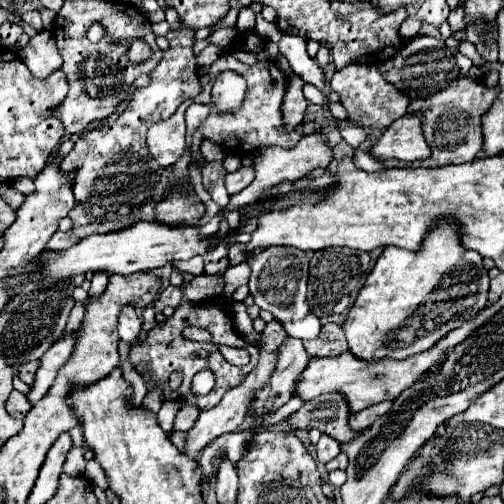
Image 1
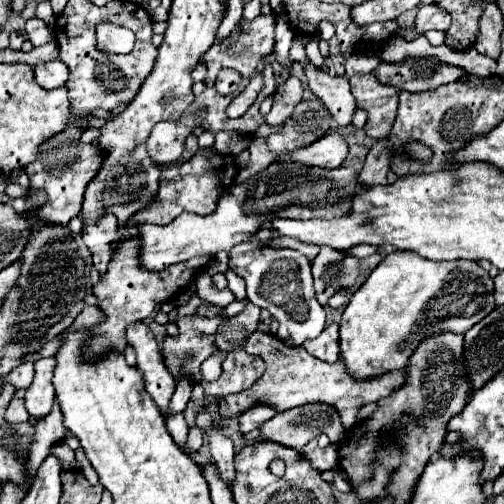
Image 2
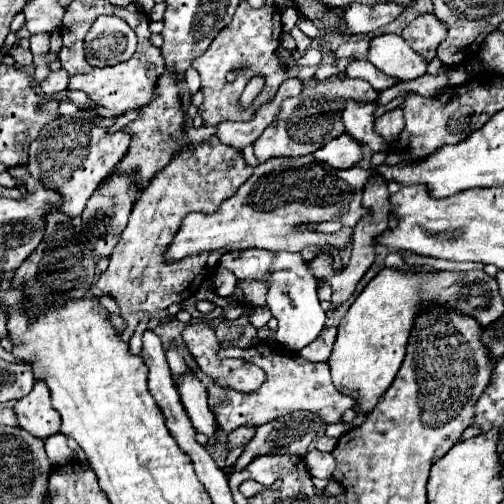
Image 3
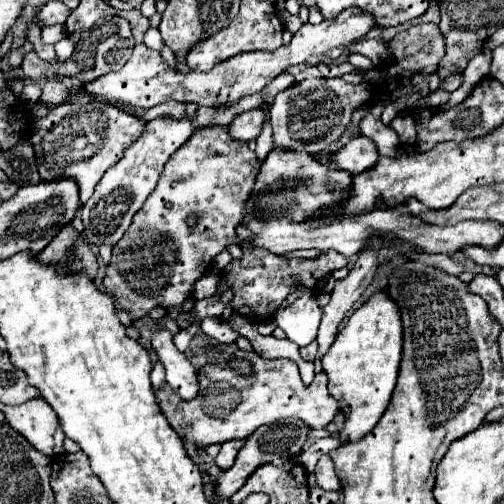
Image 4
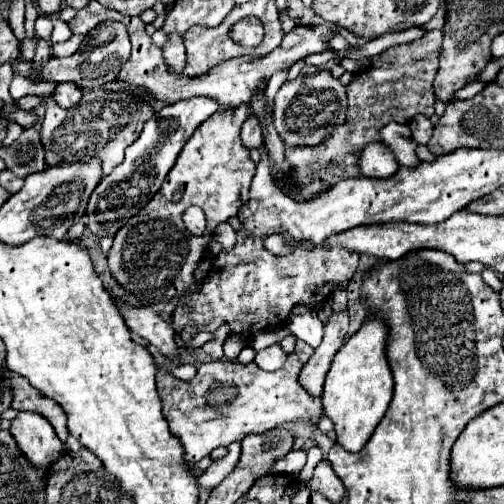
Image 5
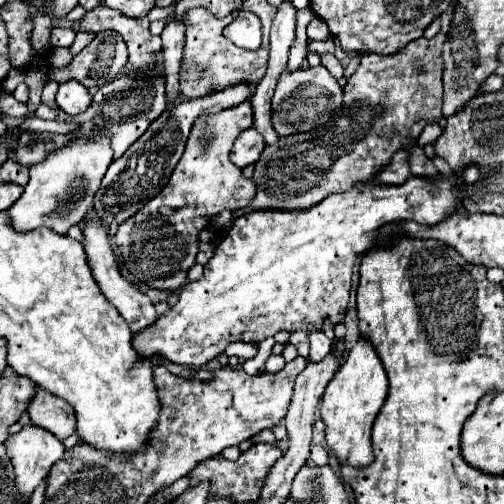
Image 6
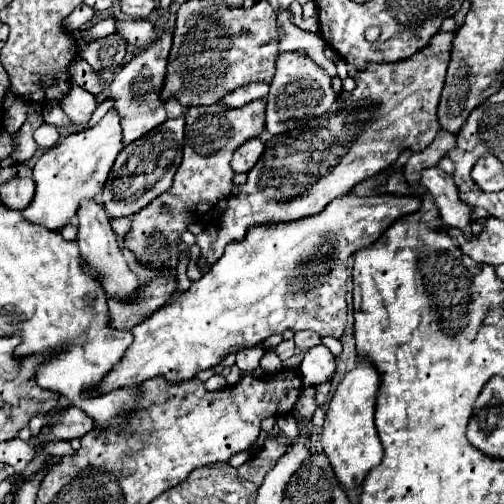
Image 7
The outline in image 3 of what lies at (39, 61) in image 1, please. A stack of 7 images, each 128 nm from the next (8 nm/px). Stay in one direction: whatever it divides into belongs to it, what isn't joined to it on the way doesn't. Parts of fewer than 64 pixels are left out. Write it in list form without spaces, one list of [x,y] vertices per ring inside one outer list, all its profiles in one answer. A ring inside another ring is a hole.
[[[56,70],[52,72],[42,84],[40,84],[40,90],[44,96],[56,96],[60,92],[64,92],[68,88],[68,74],[66,70]]]

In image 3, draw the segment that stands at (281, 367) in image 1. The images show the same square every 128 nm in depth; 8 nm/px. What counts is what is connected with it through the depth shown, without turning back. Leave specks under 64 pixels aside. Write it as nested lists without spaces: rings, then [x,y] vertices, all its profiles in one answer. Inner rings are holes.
[[[242,426],[242,428],[238,428],[238,430],[228,434],[226,448],[232,450],[232,448],[238,448],[238,446],[244,446],[244,444],[248,444],[248,440],[252,440],[252,436],[254,436],[254,428]]]

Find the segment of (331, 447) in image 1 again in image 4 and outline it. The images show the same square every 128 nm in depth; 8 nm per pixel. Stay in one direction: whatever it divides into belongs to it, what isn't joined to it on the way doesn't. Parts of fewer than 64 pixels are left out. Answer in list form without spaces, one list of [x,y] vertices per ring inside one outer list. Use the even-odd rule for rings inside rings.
[[[322,456],[316,464],[316,482],[322,490],[340,490],[340,480],[334,472],[334,464],[332,464],[332,458],[330,456]]]

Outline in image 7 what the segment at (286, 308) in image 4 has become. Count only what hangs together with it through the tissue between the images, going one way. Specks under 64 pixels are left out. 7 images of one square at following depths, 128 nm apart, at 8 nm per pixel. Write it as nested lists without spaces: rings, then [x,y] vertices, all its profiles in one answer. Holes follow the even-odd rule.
[[[324,344],[310,348],[302,356],[304,356],[304,360],[300,364],[300,376],[302,376],[302,382],[306,386],[324,384],[334,376],[336,360],[334,360],[332,352]]]

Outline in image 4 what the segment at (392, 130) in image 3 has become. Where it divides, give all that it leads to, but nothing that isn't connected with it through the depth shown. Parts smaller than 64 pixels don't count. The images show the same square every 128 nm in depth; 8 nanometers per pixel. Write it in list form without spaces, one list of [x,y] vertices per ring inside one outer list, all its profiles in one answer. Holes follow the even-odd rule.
[[[406,112],[398,114],[390,123],[390,127],[400,136],[402,144],[414,145],[416,142],[416,124],[414,124],[414,118]]]

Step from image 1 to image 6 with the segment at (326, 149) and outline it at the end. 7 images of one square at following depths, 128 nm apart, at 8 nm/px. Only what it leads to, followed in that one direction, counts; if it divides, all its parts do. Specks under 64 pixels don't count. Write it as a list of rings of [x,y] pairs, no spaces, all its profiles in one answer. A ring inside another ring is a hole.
[[[398,150],[392,158],[392,162],[376,174],[376,180],[380,184],[390,184],[390,186],[396,186],[396,184],[402,184],[410,174],[410,166],[408,166],[408,152],[406,150]]]

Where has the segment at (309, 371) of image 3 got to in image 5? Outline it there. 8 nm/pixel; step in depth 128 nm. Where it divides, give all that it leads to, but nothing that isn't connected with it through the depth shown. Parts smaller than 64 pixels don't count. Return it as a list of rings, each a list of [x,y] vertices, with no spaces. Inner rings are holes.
[[[296,354],[286,358],[286,364],[276,372],[260,370],[254,362],[240,364],[236,360],[218,360],[210,364],[202,364],[196,378],[192,382],[182,382],[174,378],[166,368],[156,372],[156,386],[162,400],[162,414],[170,424],[170,432],[182,442],[184,446],[184,462],[186,466],[194,466],[198,460],[210,456],[210,452],[218,446],[228,446],[232,442],[240,442],[248,434],[262,434],[286,422],[316,422],[324,416],[322,400],[314,398],[304,392],[298,384],[298,374],[302,370],[302,362]]]

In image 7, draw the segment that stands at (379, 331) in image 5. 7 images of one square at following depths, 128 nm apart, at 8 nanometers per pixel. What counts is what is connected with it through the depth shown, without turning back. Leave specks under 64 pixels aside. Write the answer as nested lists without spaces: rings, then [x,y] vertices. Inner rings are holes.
[[[358,360],[358,366],[344,376],[338,390],[334,392],[334,398],[328,402],[320,442],[338,482],[344,488],[358,488],[364,482],[366,474],[382,460],[382,444],[374,426],[374,404],[378,386],[380,376],[376,368],[368,360]]]

